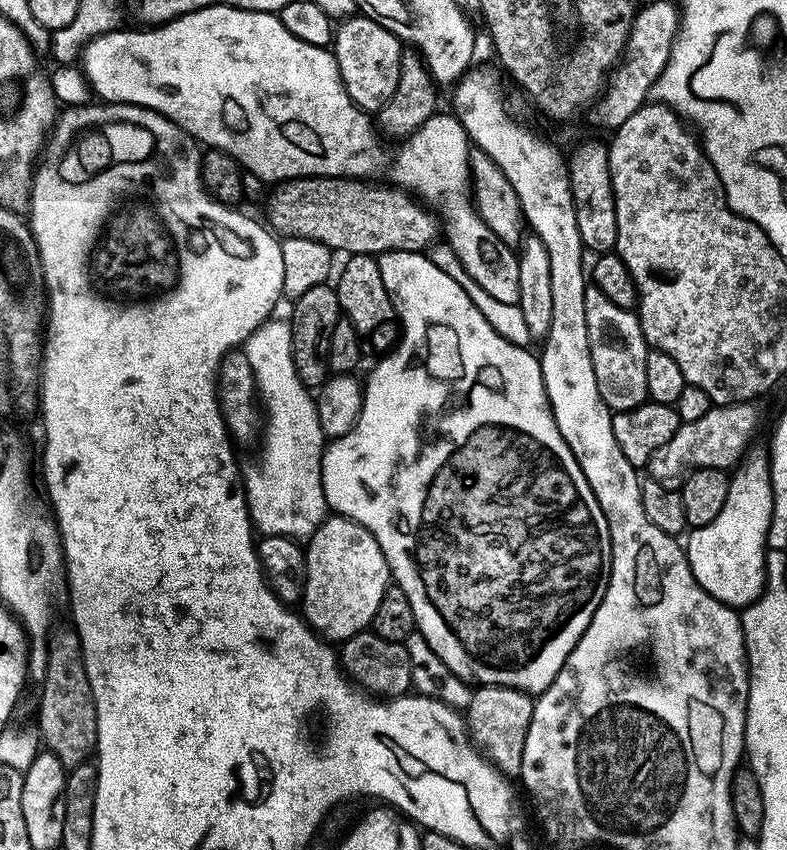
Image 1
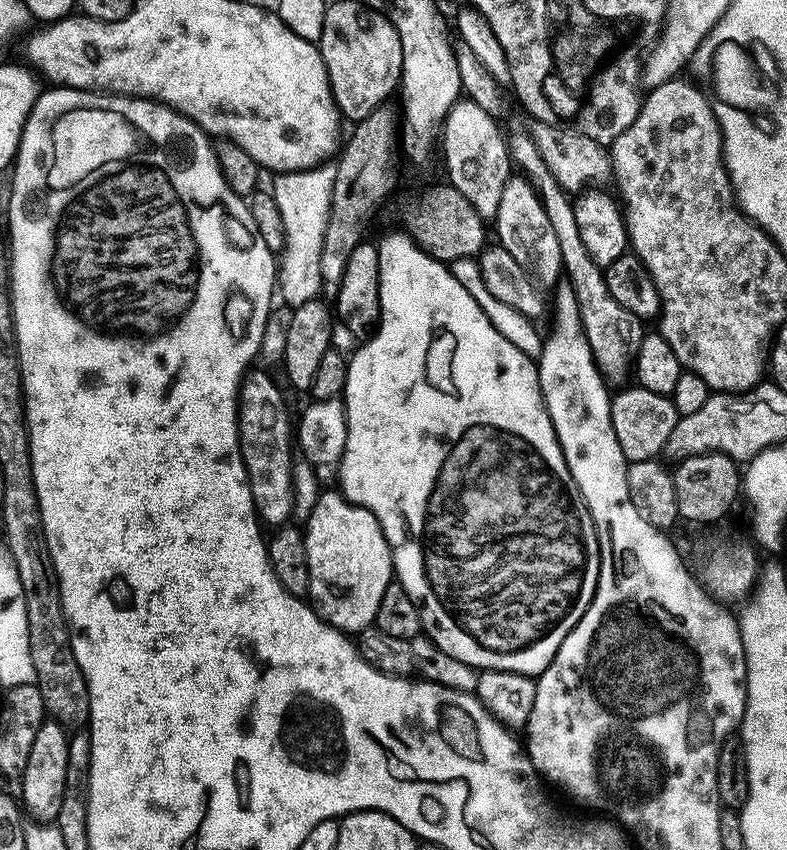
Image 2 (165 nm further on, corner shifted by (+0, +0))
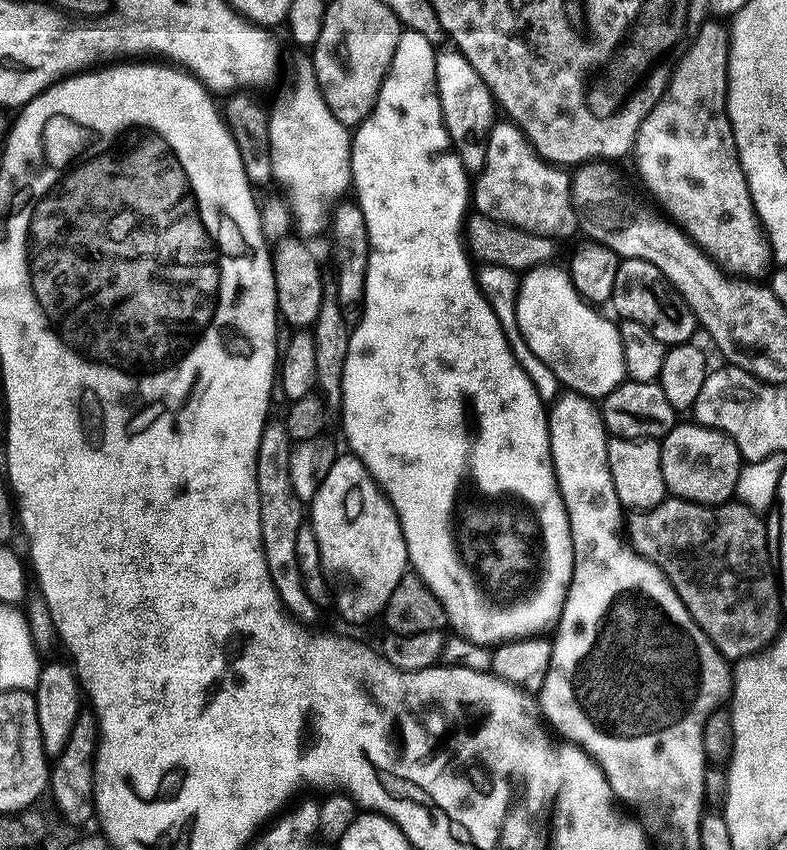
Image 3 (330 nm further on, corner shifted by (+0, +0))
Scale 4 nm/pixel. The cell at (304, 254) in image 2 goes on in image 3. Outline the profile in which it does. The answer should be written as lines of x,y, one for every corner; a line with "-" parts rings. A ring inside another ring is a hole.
304,62
296,68
296,85
292,93
277,106
271,109
268,117
268,129
270,130
270,158
274,162
272,179
284,193
283,199
292,213
294,228
301,237
316,236
324,227
329,227
328,211
332,203
343,194
349,191
352,183
352,136
349,125
338,122
326,106
326,98
320,93
320,83
316,80
316,71
311,63

